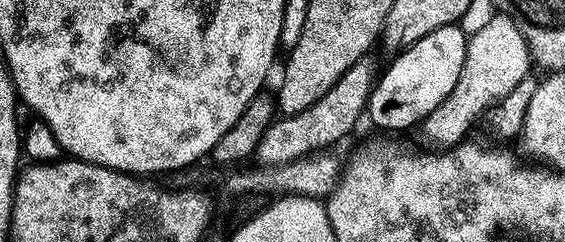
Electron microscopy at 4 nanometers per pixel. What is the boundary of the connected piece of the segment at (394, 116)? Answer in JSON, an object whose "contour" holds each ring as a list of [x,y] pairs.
{"contour":[[[451,24],[426,34],[395,57],[388,69],[383,69],[368,99],[367,119],[372,119],[380,128],[400,132],[403,128],[414,129],[424,117],[446,98],[462,71],[466,37],[459,26]]]}

